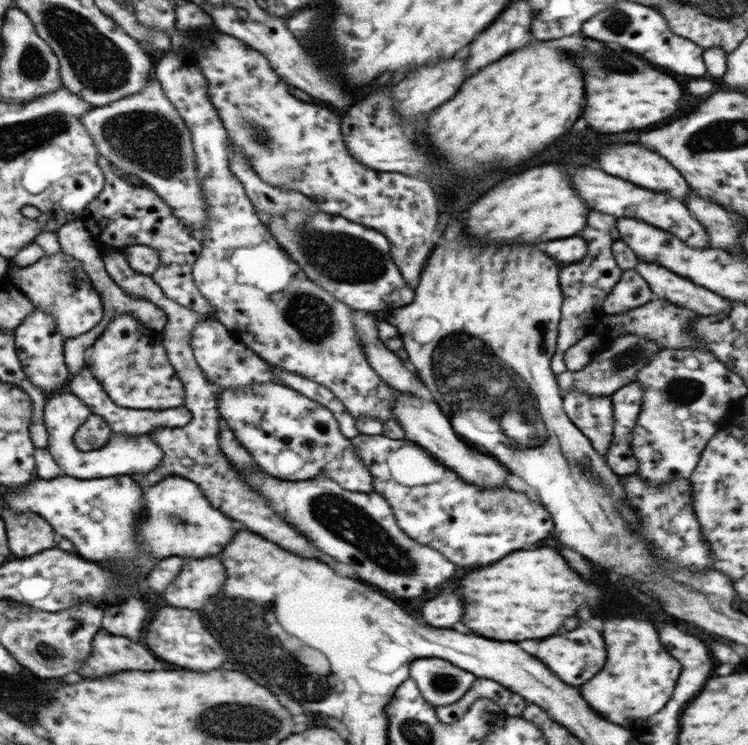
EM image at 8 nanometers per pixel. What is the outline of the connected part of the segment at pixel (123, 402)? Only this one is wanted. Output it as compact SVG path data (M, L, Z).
M130 314L116 316L89 348L85 366L102 383L108 397L118 406L138 410L164 410L188 405L190 397L170 363L163 337L145 328Z

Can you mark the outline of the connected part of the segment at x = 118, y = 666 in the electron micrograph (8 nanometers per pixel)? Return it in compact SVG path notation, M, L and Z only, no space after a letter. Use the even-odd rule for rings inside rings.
M100 628L92 640L92 654L86 660L86 666L80 670L80 674L102 676L122 670L150 672L156 670L156 664L158 660L140 644Z

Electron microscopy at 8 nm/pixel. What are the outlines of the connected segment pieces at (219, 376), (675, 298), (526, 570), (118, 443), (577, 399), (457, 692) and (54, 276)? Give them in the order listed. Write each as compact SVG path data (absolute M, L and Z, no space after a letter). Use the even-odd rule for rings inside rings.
M209 317L204 322L196 324L192 330L192 352L196 363L200 369L206 374L210 383L220 388L242 388L248 384L258 382L276 383L274 373L268 366L268 363L260 358L256 352L250 350L243 342L231 333L224 324L218 322L217 319Z
M640 260L634 269L648 283L658 299L684 306L684 309L694 310L704 317L732 310L732 303L728 299L702 285L695 285L691 280L682 278L667 268Z
M554 548L514 552L494 566L470 572L460 582L460 588L466 602L462 622L474 632L502 642L554 636L566 618L576 616L580 608L598 612L604 604L602 590L580 574L572 574L564 556Z
M64 384L62 389L58 389L57 392L48 396L48 404L45 405L45 424L46 429L49 430L49 445L46 446L46 449L56 459L56 463L62 468L64 475L90 480L118 475L146 474L162 464L164 452L146 434L124 436L120 433L112 433L110 439L102 446L102 450L88 452L78 450L73 441L74 434L90 415L91 412L86 403L70 391L68 384Z
M576 388L563 393L563 409L568 418L592 443L602 457L614 440L614 416L610 396L586 394Z
M418 658L410 663L409 678L416 681L422 698L435 708L448 708L458 702L476 677L440 658Z
M60 251L44 256L30 266L9 266L7 274L20 285L19 290L30 299L35 307L42 307L56 319L58 331L64 338L74 338L92 330L103 317L103 302L100 293L92 287L85 274L82 261Z

